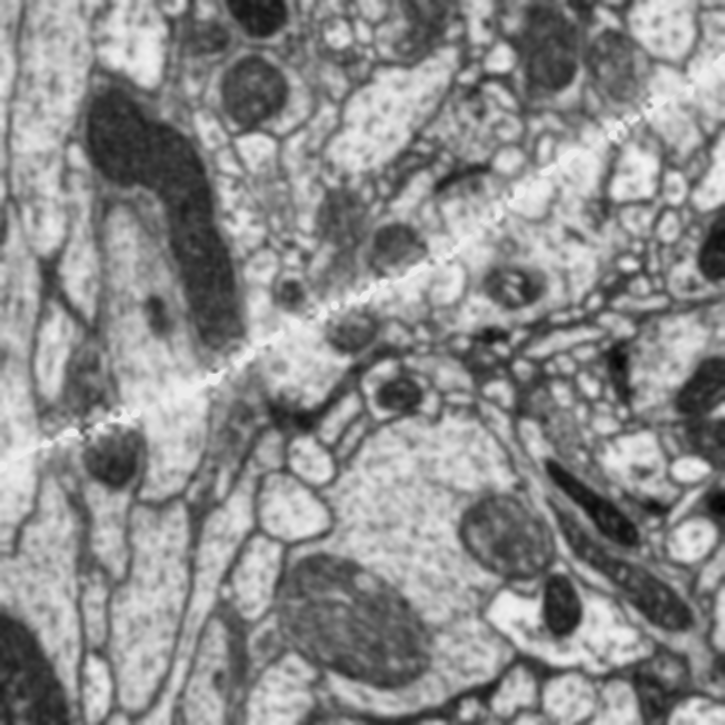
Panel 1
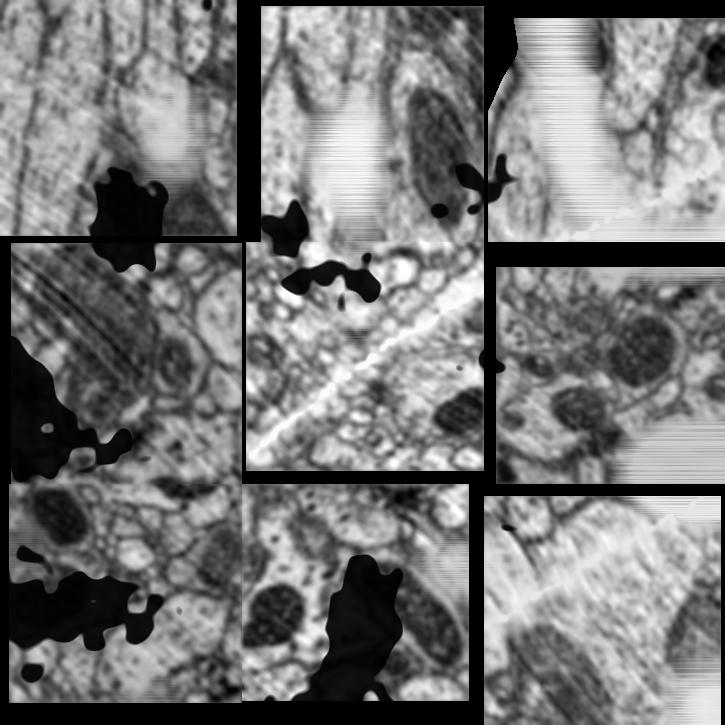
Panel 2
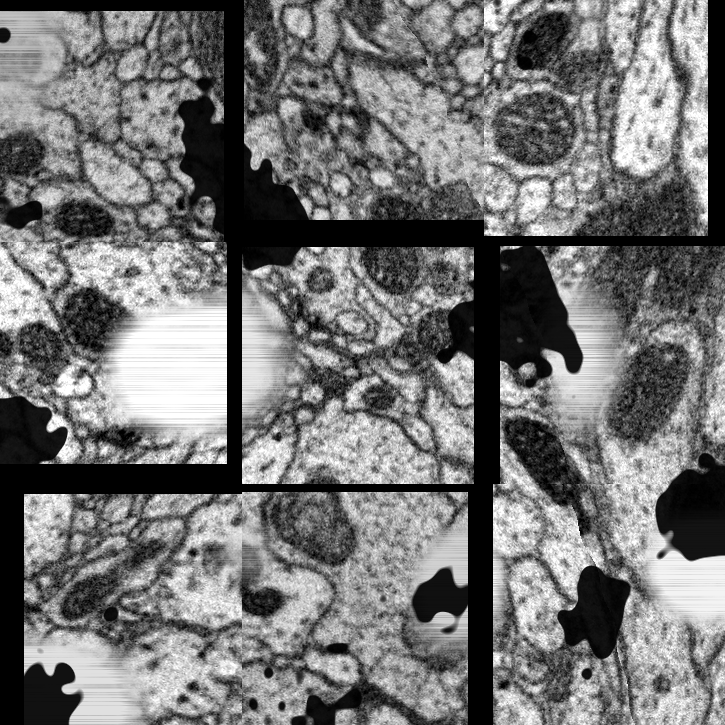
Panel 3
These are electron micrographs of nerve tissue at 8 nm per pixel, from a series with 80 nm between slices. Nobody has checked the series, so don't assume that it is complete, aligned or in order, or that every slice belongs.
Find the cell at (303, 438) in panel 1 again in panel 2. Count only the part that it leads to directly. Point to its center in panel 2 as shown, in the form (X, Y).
(527, 510)

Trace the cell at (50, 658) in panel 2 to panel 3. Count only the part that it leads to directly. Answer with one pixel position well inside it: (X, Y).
(534, 193)

